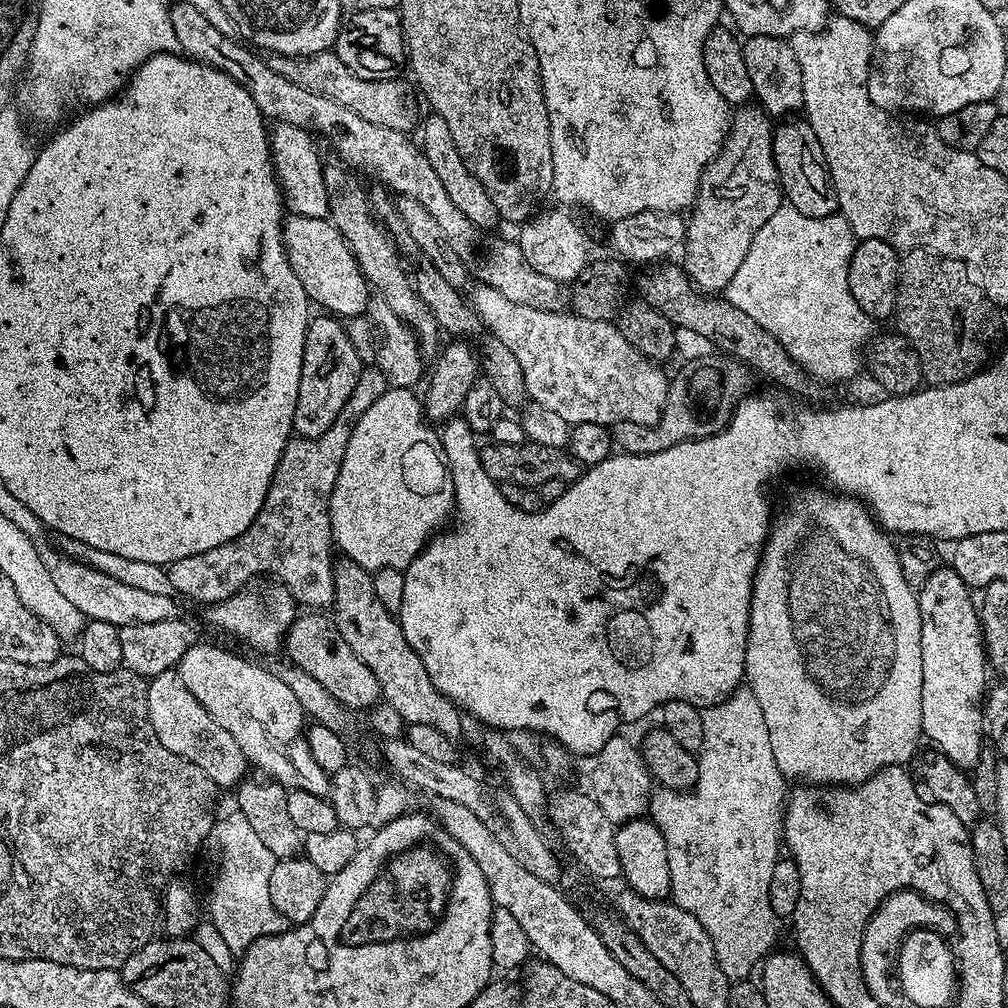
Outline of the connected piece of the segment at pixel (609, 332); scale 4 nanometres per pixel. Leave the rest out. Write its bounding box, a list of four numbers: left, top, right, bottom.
[474,286,670,425]

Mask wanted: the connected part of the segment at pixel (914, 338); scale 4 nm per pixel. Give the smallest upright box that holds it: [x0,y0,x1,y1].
[894,250,1000,385]

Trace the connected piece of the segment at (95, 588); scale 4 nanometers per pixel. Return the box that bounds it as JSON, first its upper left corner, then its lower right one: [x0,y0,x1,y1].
[41,547,177,626]

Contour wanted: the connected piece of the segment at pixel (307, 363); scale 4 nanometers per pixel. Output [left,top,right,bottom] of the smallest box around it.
[292,314,362,438]

